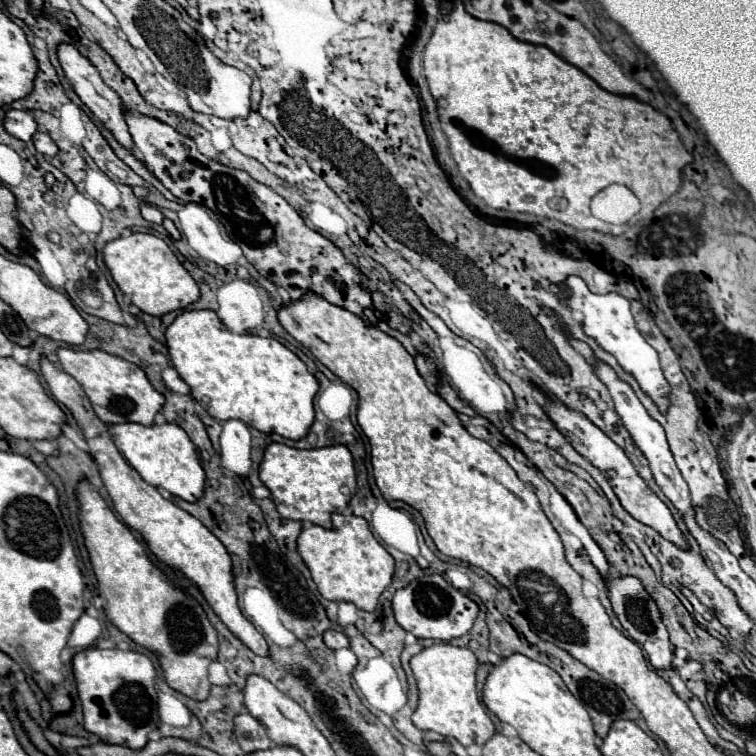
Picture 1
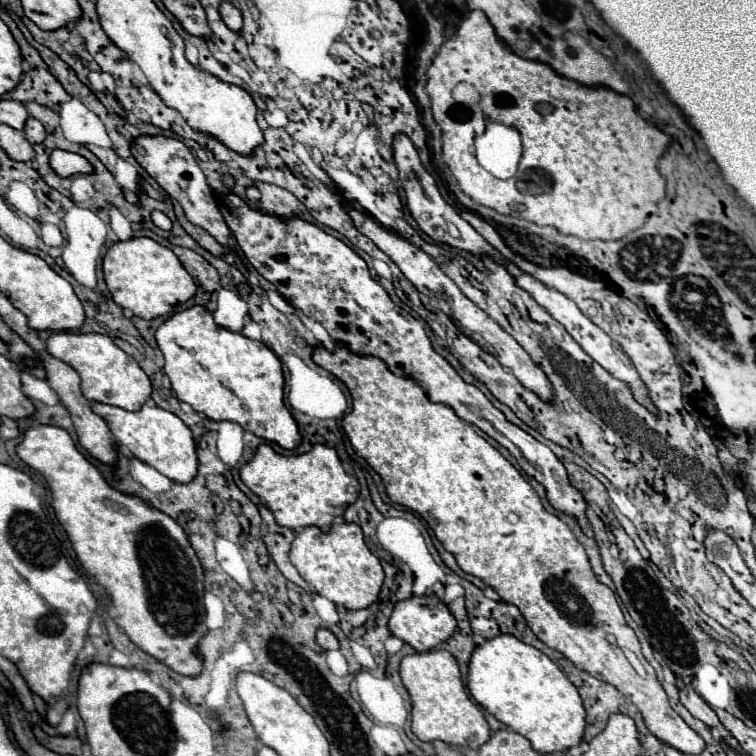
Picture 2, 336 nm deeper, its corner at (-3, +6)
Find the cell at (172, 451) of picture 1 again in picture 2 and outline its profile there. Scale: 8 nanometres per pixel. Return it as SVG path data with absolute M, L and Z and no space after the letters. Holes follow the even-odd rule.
M92 402L92 410L108 422L116 444L128 448L134 458L150 464L170 480L184 484L184 482L192 482L192 478L198 474L196 442L192 438L190 428L176 414L148 404L144 404L136 412L130 412L118 406Z

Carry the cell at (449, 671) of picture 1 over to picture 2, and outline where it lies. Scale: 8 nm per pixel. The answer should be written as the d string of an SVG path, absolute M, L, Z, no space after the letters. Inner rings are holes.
M428 650L404 656L400 678L412 698L412 732L422 742L442 740L452 746L480 748L490 738L490 726L476 702L466 694L456 658L446 650Z

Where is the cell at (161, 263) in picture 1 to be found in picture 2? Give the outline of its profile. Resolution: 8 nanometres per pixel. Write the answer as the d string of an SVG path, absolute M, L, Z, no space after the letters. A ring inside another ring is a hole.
M130 238L112 244L104 256L102 270L114 302L122 308L130 308L144 320L168 314L176 304L184 304L196 294L196 282L184 270L176 254L152 238Z

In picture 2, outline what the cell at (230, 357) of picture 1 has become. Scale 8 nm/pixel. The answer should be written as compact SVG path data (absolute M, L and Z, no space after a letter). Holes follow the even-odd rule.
M192 306L188 310L176 312L170 316L158 330L156 330L158 348L164 354L164 372L172 382L172 390L176 392L178 400L188 402L196 412L212 420L230 420L240 424L244 430L256 434L258 438L270 440L280 444L282 448L296 448L302 440L298 432L298 424L290 410L284 404L284 372L280 358L258 340L250 340L238 332L230 332L218 326L204 306Z

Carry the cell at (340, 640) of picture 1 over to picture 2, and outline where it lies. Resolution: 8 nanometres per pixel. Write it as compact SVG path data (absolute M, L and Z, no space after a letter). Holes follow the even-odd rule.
M320 628L316 632L316 642L324 648L324 650L338 650L340 644L338 644L338 638L328 630L328 628Z

